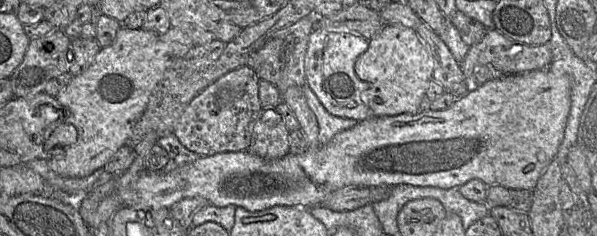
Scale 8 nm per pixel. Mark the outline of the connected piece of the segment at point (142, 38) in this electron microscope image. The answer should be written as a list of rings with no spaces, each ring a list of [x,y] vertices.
[[[121,25],[114,42],[101,48],[91,66],[82,74],[70,77],[69,83],[55,96],[62,107],[71,112],[70,121],[77,130],[77,140],[70,146],[49,151],[51,158],[47,161],[51,170],[63,178],[84,178],[103,168],[116,151],[128,143],[132,128],[144,113],[150,95],[163,77],[171,57],[157,33]]]

